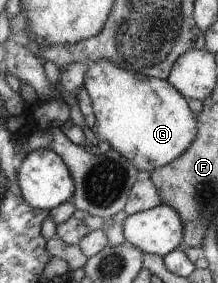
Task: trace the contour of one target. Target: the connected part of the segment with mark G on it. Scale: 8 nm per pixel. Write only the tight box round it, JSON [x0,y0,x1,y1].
[84,59,199,171]

